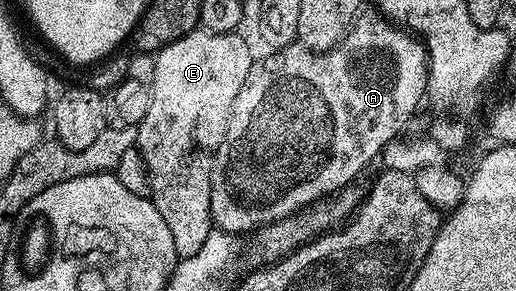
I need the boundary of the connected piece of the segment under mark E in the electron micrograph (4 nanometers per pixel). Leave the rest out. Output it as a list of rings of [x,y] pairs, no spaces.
[[[197,29],[155,52],[150,109],[136,128],[136,147],[146,161],[152,204],[158,209],[158,213],[162,213],[162,221],[166,221],[170,229],[174,249],[181,259],[190,257],[190,253],[198,253],[198,249],[202,249],[206,237],[210,237],[214,229],[210,213],[210,177],[214,157],[226,137],[226,129],[230,125],[230,109],[254,62],[252,51],[242,36],[243,34],[234,31],[210,33]]]

